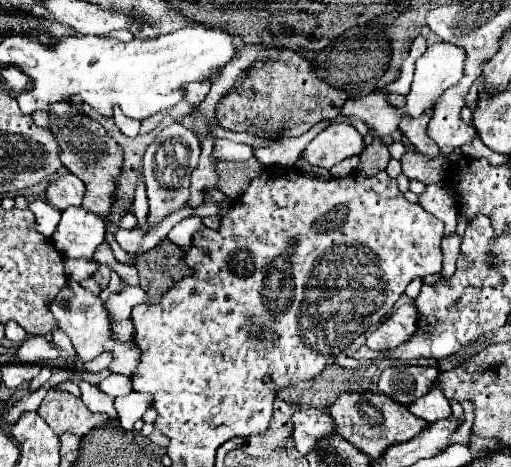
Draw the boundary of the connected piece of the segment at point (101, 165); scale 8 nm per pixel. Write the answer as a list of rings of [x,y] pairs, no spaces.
[[[59,102],[51,110],[51,124],[49,130],[55,134],[59,146],[61,146],[61,162],[63,166],[75,174],[81,182],[85,182],[87,192],[83,198],[83,208],[87,212],[93,212],[95,216],[109,220],[113,202],[115,202],[115,190],[117,190],[117,180],[121,170],[123,170],[123,148],[105,132],[105,128],[75,112],[69,102]]]

